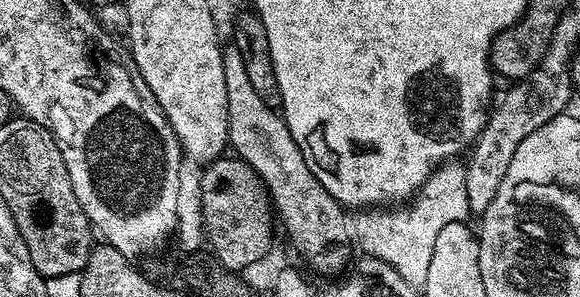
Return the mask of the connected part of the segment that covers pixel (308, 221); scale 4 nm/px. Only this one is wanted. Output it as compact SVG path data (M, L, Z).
M233 45L227 46L222 53L222 65L224 69L224 89L226 90L226 113L228 115L228 136L229 146L234 147L233 154L239 159L245 159L246 164L260 176L262 182L266 184L266 190L270 197L270 202L276 208L276 215L282 218L282 227L286 230L286 235L298 246L298 251L315 267L316 270L334 277L347 270L351 262L352 254L348 248L342 244L342 235L350 235L351 224L346 223L347 212L341 203L336 202L332 193L320 185L320 181L308 169L304 161L304 155L296 145L292 133L288 129L285 119L277 110L270 108L271 104L252 89L252 80L248 78L248 69L244 69L244 57L240 57L240 49Z

